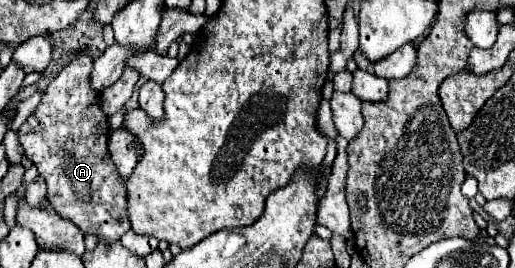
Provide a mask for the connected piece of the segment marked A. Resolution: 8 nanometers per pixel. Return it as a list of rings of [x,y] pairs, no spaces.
[[[78,54],[48,86],[38,104],[36,112],[20,126],[20,144],[26,150],[26,156],[36,164],[38,172],[48,182],[48,200],[60,212],[62,218],[72,220],[82,232],[96,232],[100,240],[112,244],[120,240],[124,232],[130,230],[128,212],[126,212],[126,192],[124,180],[120,178],[112,158],[108,154],[108,118],[100,108],[100,94],[90,88],[88,74],[92,70],[92,58]]]

